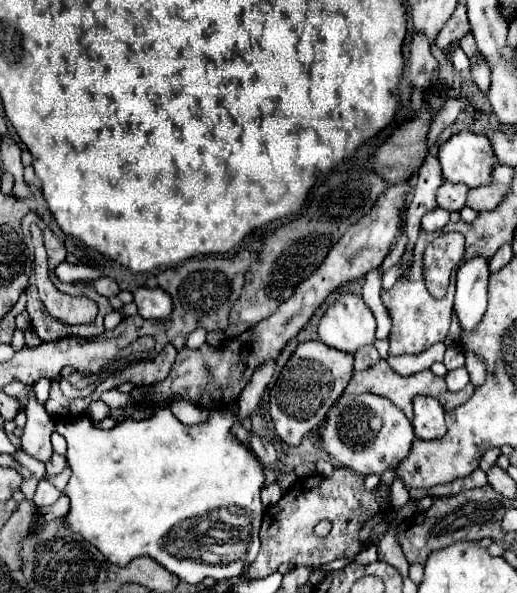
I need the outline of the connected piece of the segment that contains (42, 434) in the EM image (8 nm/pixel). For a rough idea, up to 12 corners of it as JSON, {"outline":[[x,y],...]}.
{"outline":[[35,396],[27,404],[21,446],[51,458],[53,418]]}

